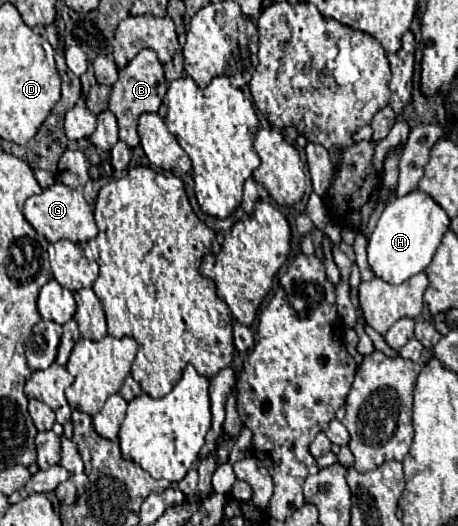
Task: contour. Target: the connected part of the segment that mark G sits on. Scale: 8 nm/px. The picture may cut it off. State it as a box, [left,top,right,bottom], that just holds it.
[24,181,98,243]

